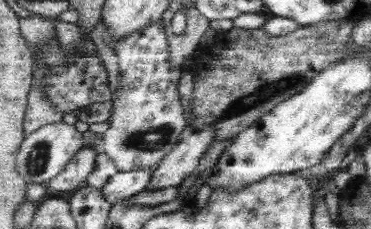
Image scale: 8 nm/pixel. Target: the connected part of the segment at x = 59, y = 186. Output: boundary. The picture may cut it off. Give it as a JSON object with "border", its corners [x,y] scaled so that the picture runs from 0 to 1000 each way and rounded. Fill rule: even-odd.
{"border":[[[221,646],[173,729],[167,755],[129,790],[113,790],[127,860],[159,860],[164,843],[205,834],[235,808],[235,773],[251,747],[264,668]]]}

